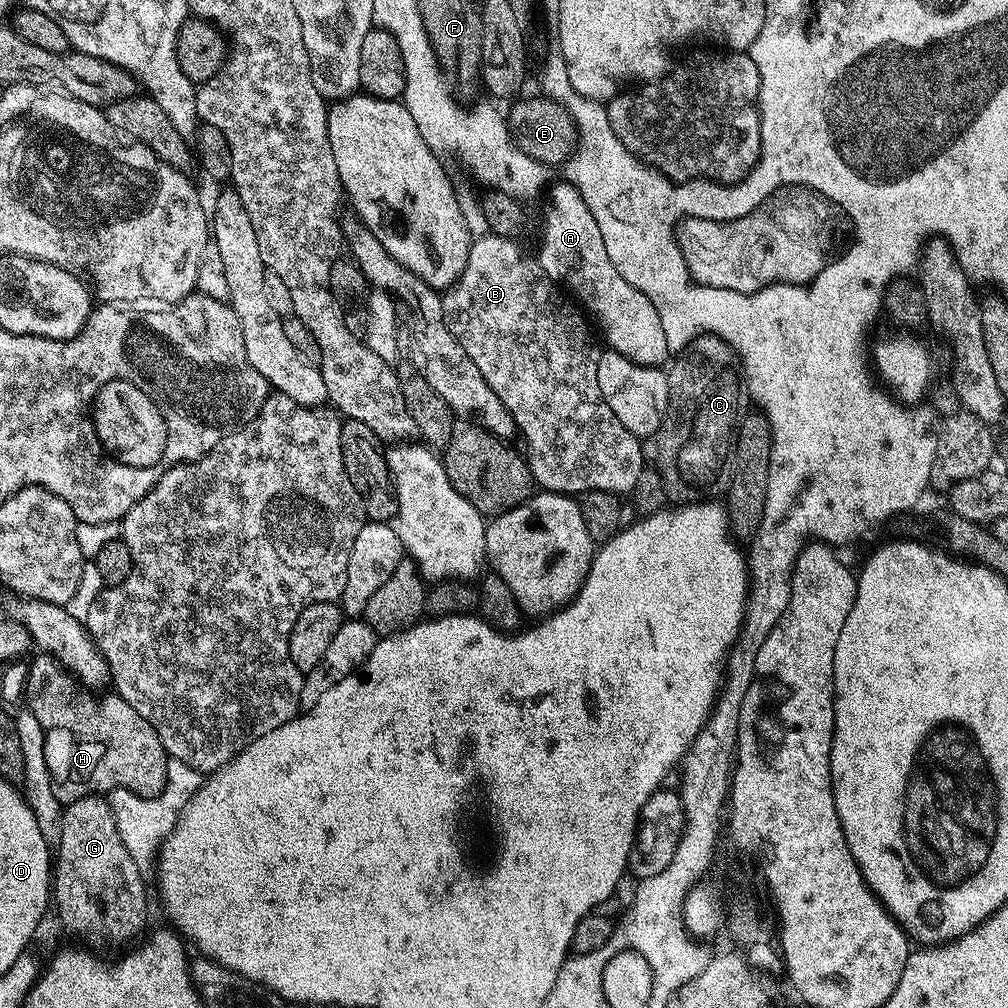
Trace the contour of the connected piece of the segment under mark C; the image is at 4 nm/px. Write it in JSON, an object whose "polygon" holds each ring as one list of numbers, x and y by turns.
{"polygon":[[706,335,693,340,671,364,672,369,667,369,666,372,668,409,664,411,664,417,655,434,643,441,644,458,650,468,661,476,667,499,673,505,712,502,723,497,730,486,740,424,750,408,740,356,722,338]]}

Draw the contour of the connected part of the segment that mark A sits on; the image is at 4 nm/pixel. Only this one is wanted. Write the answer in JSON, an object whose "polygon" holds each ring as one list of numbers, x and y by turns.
{"polygon":[[559,183,553,186,548,209,544,212,544,237,540,240,538,253,542,270,567,289,590,316,592,311,591,319,600,323,604,340,608,343,605,345,611,351,648,368,663,365,670,353,666,346,666,330,662,330,662,318,658,318,654,302,614,270,614,262,610,262,610,254,606,254,606,242,602,242,602,230,598,230,590,206,586,206,582,194,578,194,573,184]]}

